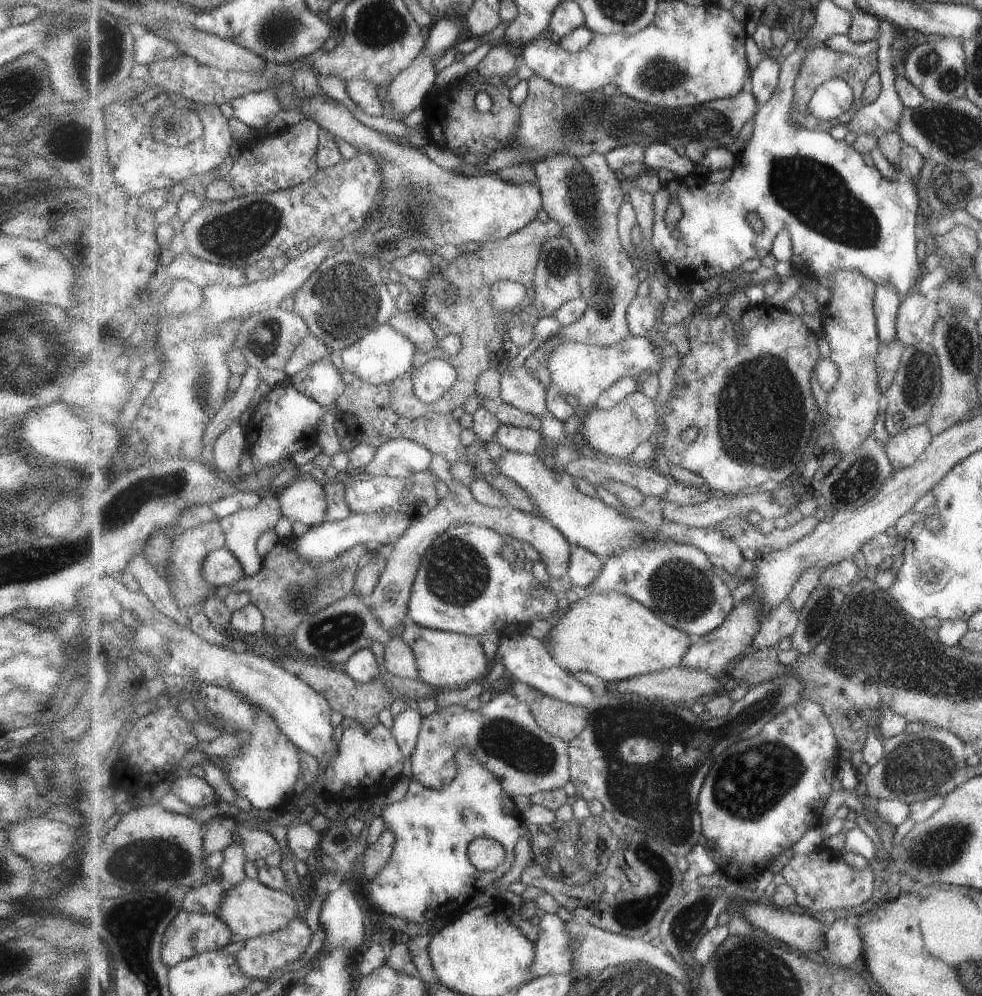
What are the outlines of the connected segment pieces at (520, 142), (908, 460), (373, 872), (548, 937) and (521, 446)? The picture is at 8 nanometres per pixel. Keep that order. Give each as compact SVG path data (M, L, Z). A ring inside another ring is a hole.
M533 74L528 81L530 82L529 94L520 106L522 108L522 122L520 123L519 136L516 137L515 141L512 141L516 144L515 152L501 150L494 155L483 158L486 160L486 164L481 168L485 171L501 170L509 165L519 165L523 160L539 159L546 155L546 152L570 152L578 157L584 157L593 152L606 155L614 148L633 143L647 148L652 142L668 142L673 148L679 148L679 146L687 146L689 142L696 140L706 148L724 147L737 138L737 134L742 132L745 123L755 116L759 108L758 100L748 88L744 88L735 96L715 99L701 106L668 109L617 93L610 97L605 96L602 91L590 93L568 91L537 74Z
M927 423L909 427L887 441L886 453L896 470L904 469L918 462L933 439L934 433Z
M385 829L377 842L362 848L363 872L372 881L385 868L394 851L395 835Z
M546 913L539 922L539 938L531 978L575 971L571 935L566 922L556 914Z
M501 425L494 438L508 451L532 455L541 446L544 436L538 430Z

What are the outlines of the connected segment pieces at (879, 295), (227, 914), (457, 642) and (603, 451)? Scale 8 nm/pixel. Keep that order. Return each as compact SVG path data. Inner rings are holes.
M879 283L875 295L874 309L878 320L879 340L881 343L897 341L896 320L902 300L895 287Z
M246 878L240 885L227 889L227 894L218 914L241 940L270 935L287 928L297 916L297 902L288 891L261 884L259 879Z
M415 623L403 630L403 640L411 646L419 669L418 678L438 691L469 691L469 684L481 680L489 670L489 657L479 637L456 632L438 631Z
M639 388L629 393L616 407L605 409L593 409L584 420L582 435L585 442L599 456L610 459L629 460L630 456L646 443L651 436L659 435L660 420L658 419L658 408L655 408L656 400L647 396Z

